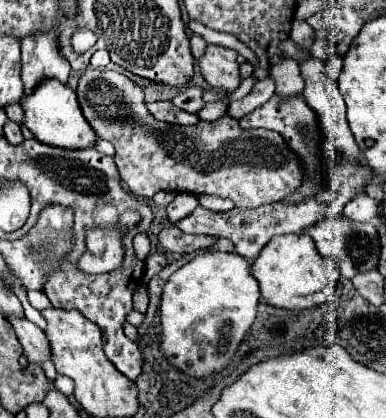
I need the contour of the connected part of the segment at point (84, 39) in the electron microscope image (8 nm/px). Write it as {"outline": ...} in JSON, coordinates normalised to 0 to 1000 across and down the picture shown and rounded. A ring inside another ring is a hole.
{"outline":[[[207,69],[207,74],[192,79],[192,89],[187,89],[187,112],[192,112],[197,127],[228,122],[244,103],[249,103],[249,89],[244,89],[244,79],[228,74],[228,69]]]}

